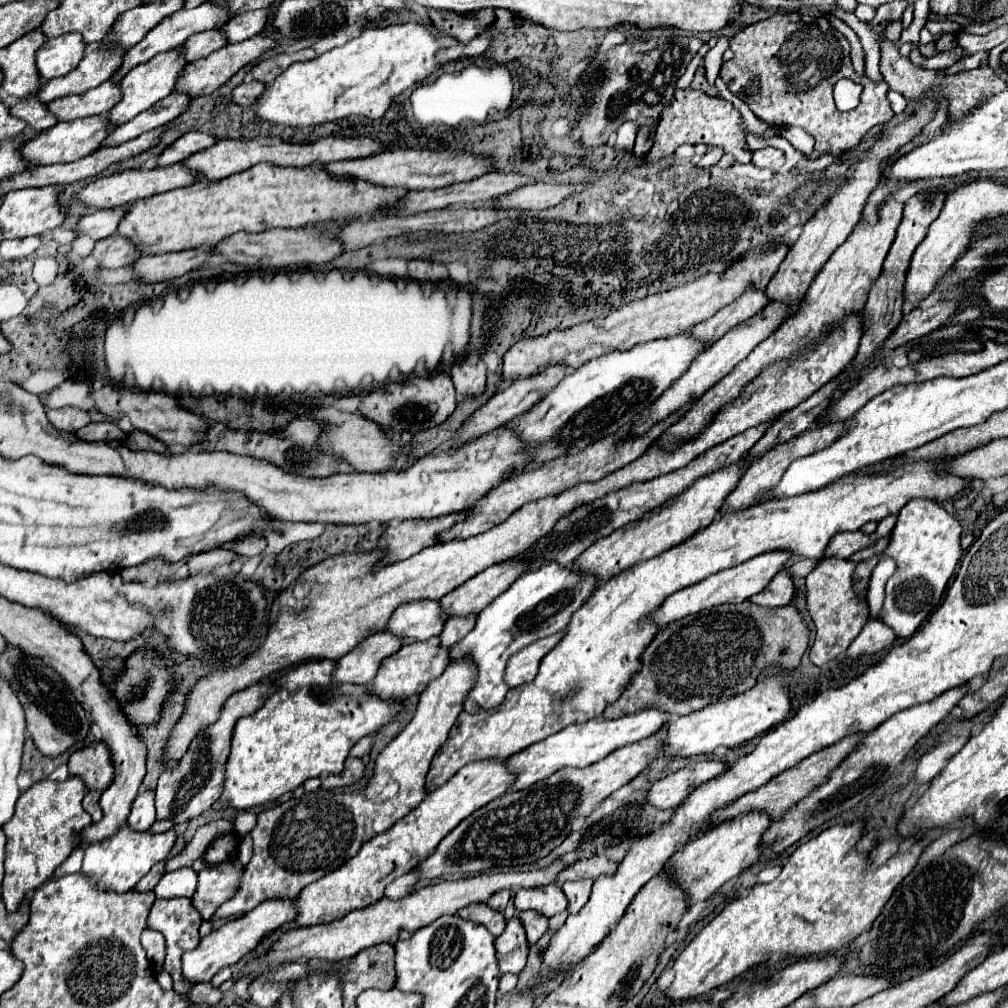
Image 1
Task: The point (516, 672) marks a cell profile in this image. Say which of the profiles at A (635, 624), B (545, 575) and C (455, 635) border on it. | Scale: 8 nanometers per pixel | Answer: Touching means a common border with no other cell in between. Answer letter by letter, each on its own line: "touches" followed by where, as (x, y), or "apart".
A: touches (539, 663)
B: touches (521, 650)
C: apart

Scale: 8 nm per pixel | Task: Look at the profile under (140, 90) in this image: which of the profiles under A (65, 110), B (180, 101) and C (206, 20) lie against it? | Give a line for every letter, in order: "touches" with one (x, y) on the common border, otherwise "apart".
A: touches (118, 101)
B: touches (145, 110)
C: touches (146, 61)

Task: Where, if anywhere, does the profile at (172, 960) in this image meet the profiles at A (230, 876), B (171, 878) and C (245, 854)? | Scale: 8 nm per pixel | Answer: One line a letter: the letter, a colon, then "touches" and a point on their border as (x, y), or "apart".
A: touches (196, 908)
B: touches (174, 897)
C: apart

